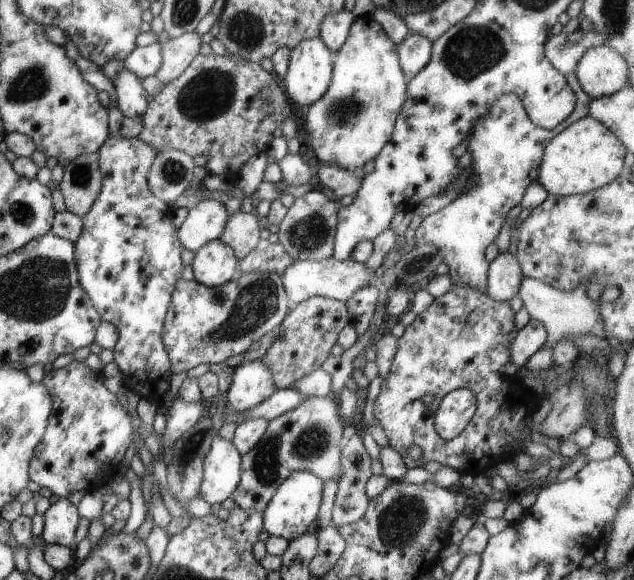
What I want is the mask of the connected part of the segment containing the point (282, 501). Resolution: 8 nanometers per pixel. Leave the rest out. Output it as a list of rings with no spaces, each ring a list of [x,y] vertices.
[[[298,470],[291,473],[287,479],[278,485],[264,512],[264,530],[270,536],[283,537],[289,542],[304,535],[310,524],[320,515],[320,506],[323,498],[324,482],[311,471]]]

